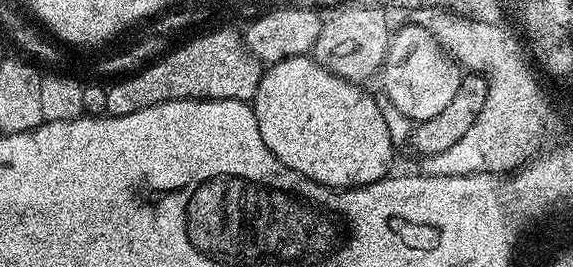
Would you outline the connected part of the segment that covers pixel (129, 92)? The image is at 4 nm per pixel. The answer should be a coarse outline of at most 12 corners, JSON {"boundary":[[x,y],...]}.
{"boundary":[[231,27],[106,88],[107,113],[253,101],[264,65]]}

